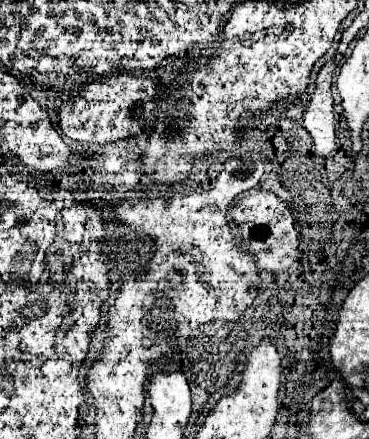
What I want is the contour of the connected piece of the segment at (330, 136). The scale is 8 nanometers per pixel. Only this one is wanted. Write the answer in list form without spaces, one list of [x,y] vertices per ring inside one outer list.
[[[338,54],[318,71],[316,75],[316,89],[314,89],[314,95],[312,95],[312,101],[310,105],[306,107],[304,111],[304,127],[306,131],[310,133],[314,145],[316,145],[316,155],[318,157],[328,157],[330,151],[336,147],[334,139],[334,127],[337,124],[334,123],[334,115],[332,115],[332,93],[330,93],[330,85],[332,85],[334,75],[334,67],[340,71],[341,66],[344,64],[347,58],[345,55]]]

